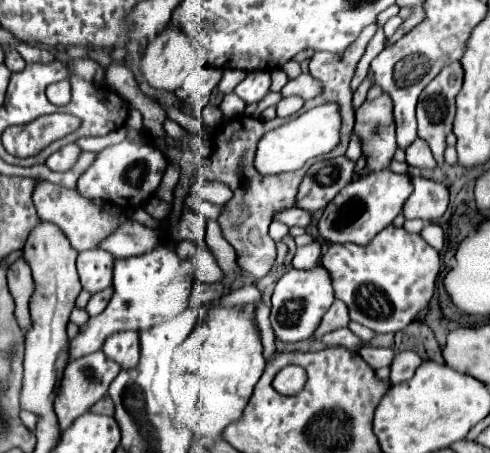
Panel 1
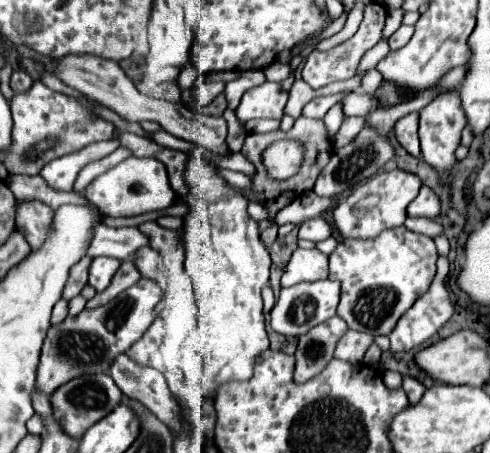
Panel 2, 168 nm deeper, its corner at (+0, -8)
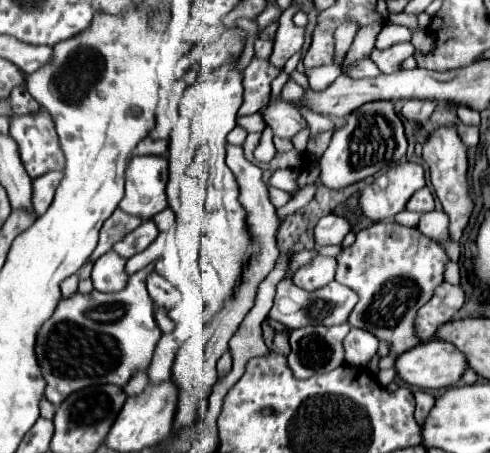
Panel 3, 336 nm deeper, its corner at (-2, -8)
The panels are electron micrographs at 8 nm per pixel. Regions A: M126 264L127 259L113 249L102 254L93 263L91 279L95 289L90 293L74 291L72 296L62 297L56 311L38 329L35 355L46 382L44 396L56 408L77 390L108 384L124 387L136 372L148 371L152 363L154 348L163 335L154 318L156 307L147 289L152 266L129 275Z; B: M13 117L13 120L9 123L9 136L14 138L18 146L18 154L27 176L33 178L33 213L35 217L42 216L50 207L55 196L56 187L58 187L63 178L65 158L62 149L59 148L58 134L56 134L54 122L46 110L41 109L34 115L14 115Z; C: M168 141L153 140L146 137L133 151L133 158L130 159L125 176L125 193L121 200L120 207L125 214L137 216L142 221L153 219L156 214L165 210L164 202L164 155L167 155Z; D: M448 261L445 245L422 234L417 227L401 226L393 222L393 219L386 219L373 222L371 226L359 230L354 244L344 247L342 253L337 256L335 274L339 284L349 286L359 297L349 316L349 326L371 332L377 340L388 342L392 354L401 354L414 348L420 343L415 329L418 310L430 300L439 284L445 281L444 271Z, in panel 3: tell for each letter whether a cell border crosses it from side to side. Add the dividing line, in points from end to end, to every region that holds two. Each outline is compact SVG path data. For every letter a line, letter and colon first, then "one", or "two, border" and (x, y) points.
A: two, border (129, 275), (127, 284), (119, 291), (102, 292), (94, 289)
B: two, border (62, 171), (48, 171), (33, 178)
C: two, border (133, 155), (148, 154), (163, 155)
D: one

